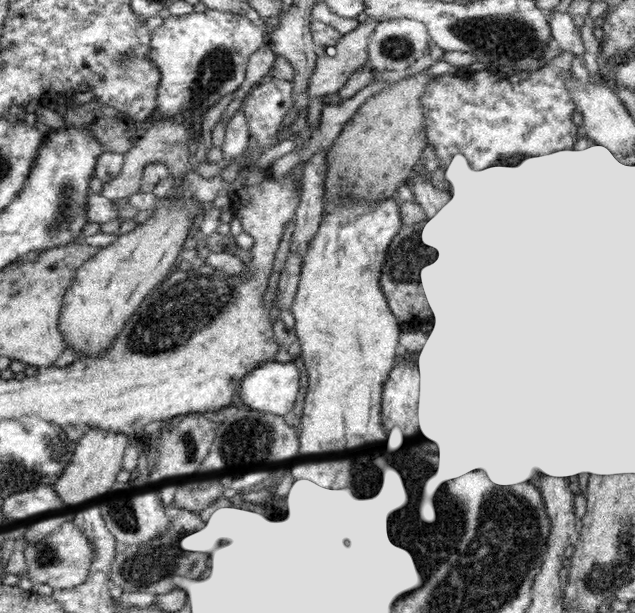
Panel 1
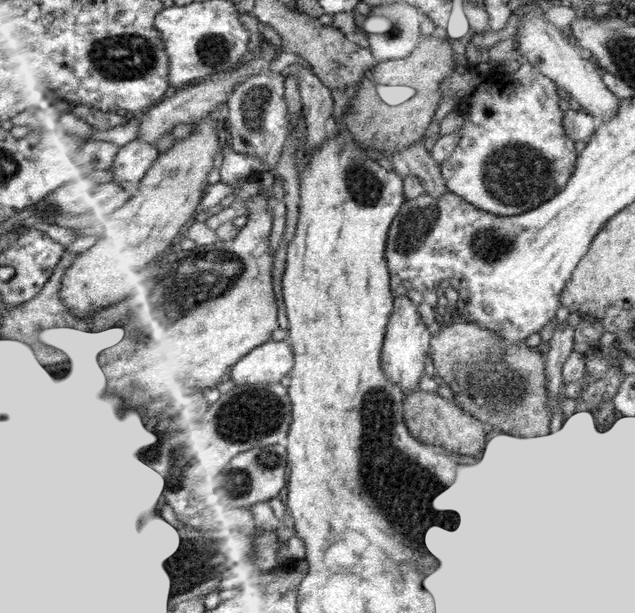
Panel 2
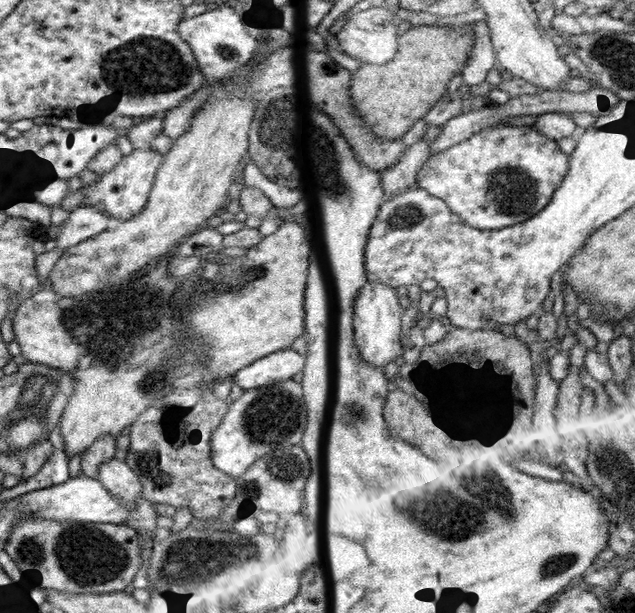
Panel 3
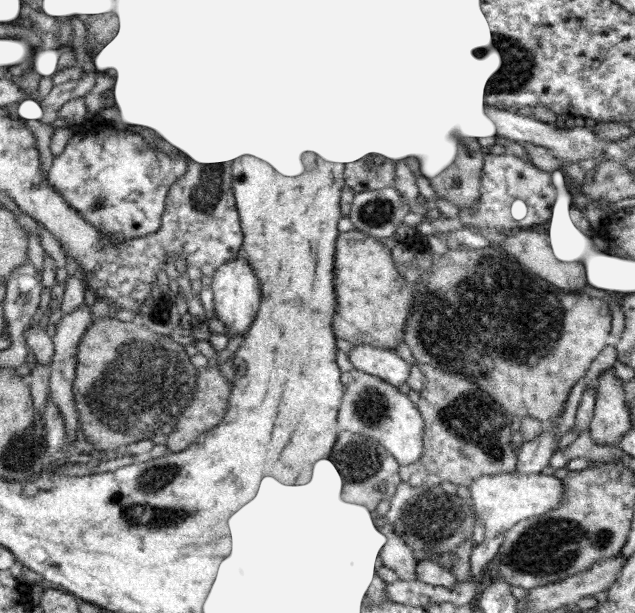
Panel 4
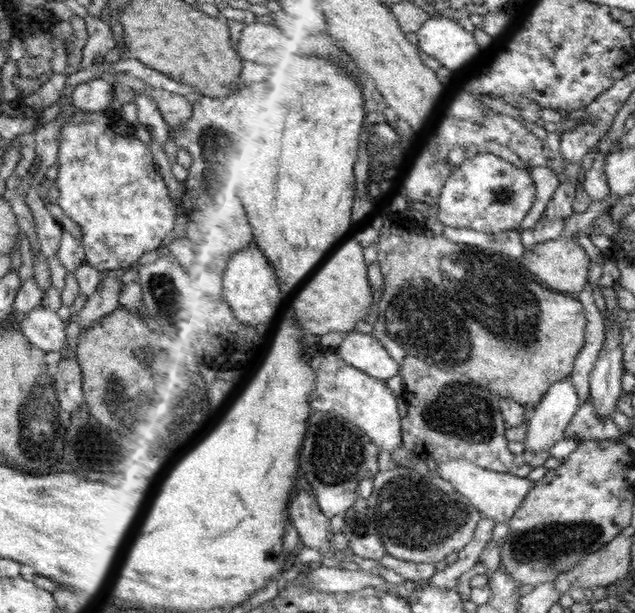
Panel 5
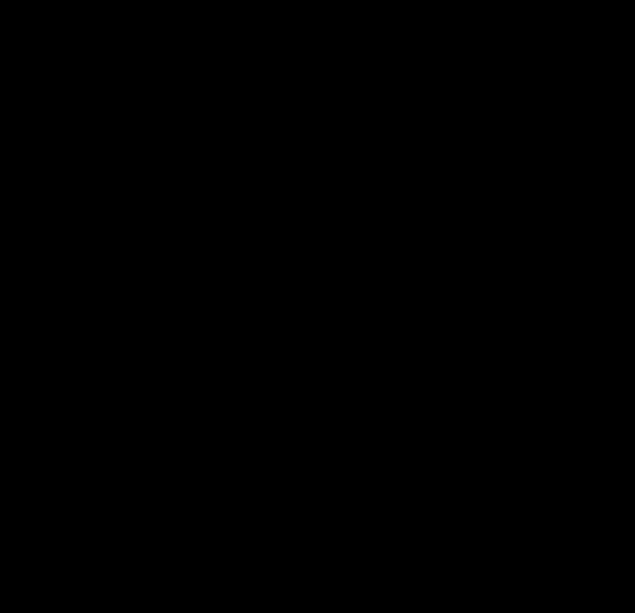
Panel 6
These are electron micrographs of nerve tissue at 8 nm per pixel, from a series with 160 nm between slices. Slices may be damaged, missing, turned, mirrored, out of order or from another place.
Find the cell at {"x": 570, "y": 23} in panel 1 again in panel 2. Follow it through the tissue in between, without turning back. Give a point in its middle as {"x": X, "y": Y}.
{"x": 625, "y": 44}

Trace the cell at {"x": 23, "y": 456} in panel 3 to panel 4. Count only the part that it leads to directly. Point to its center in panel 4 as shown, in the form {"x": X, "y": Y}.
{"x": 611, "y": 423}

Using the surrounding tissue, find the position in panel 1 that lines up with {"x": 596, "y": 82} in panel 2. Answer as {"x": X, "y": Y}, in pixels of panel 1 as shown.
{"x": 600, "y": 95}

